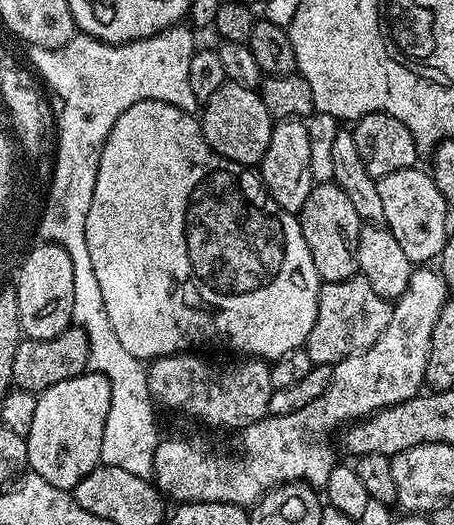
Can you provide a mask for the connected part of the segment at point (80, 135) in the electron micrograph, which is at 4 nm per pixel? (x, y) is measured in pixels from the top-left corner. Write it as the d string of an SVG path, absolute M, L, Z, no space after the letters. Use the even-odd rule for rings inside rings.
M167 27L157 33L153 33L150 36L142 36L131 41L124 41L121 44L110 44L107 41L101 41L99 37L93 36L89 33L83 33L81 31L75 32L71 36L70 40L62 44L58 49L49 49L48 47L40 47L39 45L32 46L34 50L34 59L30 62L32 65L35 61L38 61L38 65L42 65L42 69L37 72L37 76L41 77L44 73L46 75L43 82L47 77L50 80L45 83L48 86L49 91L55 93L56 96L62 100L62 114L56 117L56 125L62 131L61 144L59 149L61 153L58 157L58 169L57 177L54 179L53 193L50 193L49 208L46 210L45 225L42 229L46 230L51 237L57 238L57 242L60 247L64 247L64 251L68 251L68 259L72 259L72 319L73 322L85 329L86 331L92 331L92 321L110 321L110 313L104 307L104 295L102 294L102 281L96 279L96 267L92 263L91 257L88 255L88 239L86 238L86 216L88 215L88 207L94 201L94 187L96 185L96 171L100 168L99 157L102 154L102 144L106 141L110 134L112 127L114 126L114 120L122 113L126 112L126 108L131 103L141 102L143 99L151 99L153 101L163 103L165 101L171 101L176 107L180 107L184 111L194 111L199 108L200 102L196 99L196 95L192 95L192 83L188 83L188 63L190 62L190 56L196 52L194 48L194 35L188 28L178 29L179 27Z

